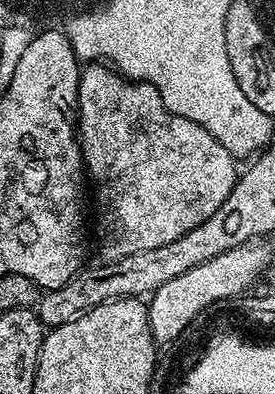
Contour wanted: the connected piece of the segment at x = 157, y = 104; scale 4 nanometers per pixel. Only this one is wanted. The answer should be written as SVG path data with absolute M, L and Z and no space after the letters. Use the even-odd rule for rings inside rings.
M86 64L81 67L78 75L76 129L78 141L82 147L82 164L92 183L92 194L98 197L98 250L103 254L101 257L105 261L115 262L132 252L148 252L148 248L161 248L163 244L169 244L170 241L184 236L184 232L192 232L196 224L204 224L204 220L208 220L208 216L212 216L212 212L216 212L216 208L220 208L220 204L228 200L232 188L238 183L240 170L239 167L234 167L236 165L234 155L228 152L228 148L224 148L224 144L220 144L220 140L216 140L216 136L212 136L212 132L200 128L200 124L184 116L176 116L171 112L164 104L160 92L151 82L131 80L109 65Z

